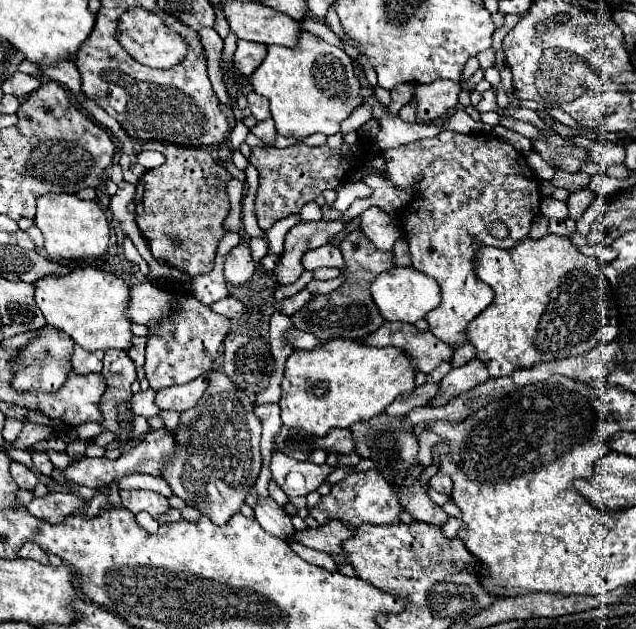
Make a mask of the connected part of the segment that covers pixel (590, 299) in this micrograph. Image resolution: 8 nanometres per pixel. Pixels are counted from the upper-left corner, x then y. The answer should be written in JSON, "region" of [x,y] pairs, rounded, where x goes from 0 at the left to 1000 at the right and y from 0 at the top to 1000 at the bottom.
{"region":[[[863,370],[844,383],[825,377],[803,396],[756,393],[747,421],[750,440],[778,463],[781,475],[737,514],[734,533],[737,545],[750,555],[750,568],[763,574],[772,599],[803,596],[813,583],[838,583],[854,574],[914,564],[942,545],[964,542],[973,529],[973,494],[964,482],[964,463],[954,440],[945,434],[939,412],[920,409],[892,377]]]}

